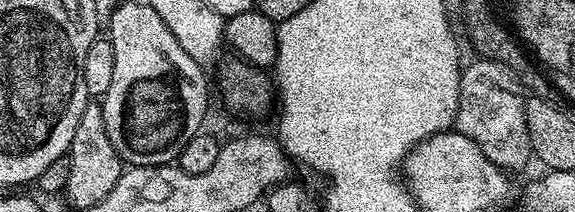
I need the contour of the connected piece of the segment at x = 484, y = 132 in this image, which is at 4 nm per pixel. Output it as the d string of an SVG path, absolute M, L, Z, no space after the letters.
M473 58L461 69L459 82L459 110L455 113L456 131L462 132L495 166L516 174L533 156L531 134L527 134L526 97L521 84L499 62Z

